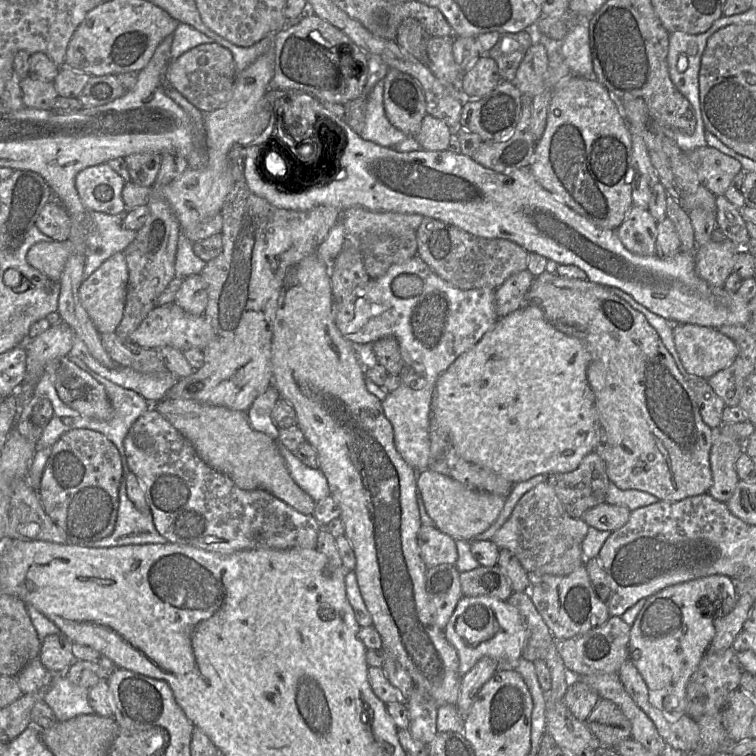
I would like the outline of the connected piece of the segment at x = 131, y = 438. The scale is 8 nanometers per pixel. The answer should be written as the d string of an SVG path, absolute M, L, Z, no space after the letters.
M151 406L130 427L124 448L130 471L140 481L156 530L170 543L220 554L250 549L315 549L322 525L266 490L239 488L205 464L191 443Z

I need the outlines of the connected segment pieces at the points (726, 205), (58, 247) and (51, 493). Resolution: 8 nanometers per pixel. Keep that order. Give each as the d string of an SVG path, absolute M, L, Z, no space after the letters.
M723 195L716 196L716 228L737 248L745 248L750 240L740 210Z
M43 241L30 247L27 262L53 281L59 281L64 266L72 253L72 244L64 241Z
M73 428L51 447L39 497L46 514L65 532L67 543L91 546L115 528L123 478L119 451L107 437L95 430Z

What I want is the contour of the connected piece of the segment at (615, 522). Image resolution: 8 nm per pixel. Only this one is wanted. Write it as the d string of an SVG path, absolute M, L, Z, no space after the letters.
M604 502L587 510L581 518L588 526L600 531L615 531L628 522L630 514L625 506Z

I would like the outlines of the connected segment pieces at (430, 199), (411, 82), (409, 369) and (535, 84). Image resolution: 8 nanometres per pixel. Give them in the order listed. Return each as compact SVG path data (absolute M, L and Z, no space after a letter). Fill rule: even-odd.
M336 117L334 120L333 124L346 138L334 134L342 150L340 154L326 157L327 162L334 164L331 172L316 183L292 181L296 185L292 189L299 189L300 193L290 193L262 175L259 162L263 146L250 143L245 146L243 161L243 176L250 191L271 205L286 210L332 206L341 212L361 207L375 212L421 214L478 237L507 239L528 253L537 253L560 265L579 267L586 273L587 280L622 290L673 324L718 329L724 325L746 326L749 321L749 302L724 286L710 285L696 274L695 252L680 251L664 259L657 255L633 254L623 246L615 230L595 226L562 203L537 182L529 168L499 173L482 166L470 156L448 149L399 152L364 140L345 119L341 121Z
M390 68L383 79L383 105L390 123L407 136L415 136L426 112L424 92L411 75Z
M419 256L391 266L377 279L358 286L344 303L336 305L335 324L354 344L374 343L384 337L397 339L403 360L401 384L382 401L394 431L394 443L402 458L417 472L428 468L432 398L439 376L464 352L477 344L499 319L495 290L463 290L439 277ZM402 274L419 276L424 286L415 296L402 298L392 291L393 280Z
M533 43L522 59L513 81L522 95L534 97L543 91L547 67L546 48L540 43Z

